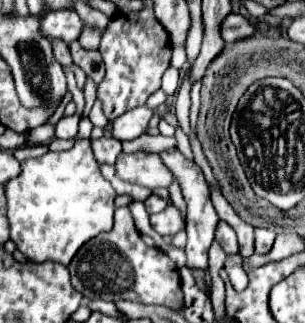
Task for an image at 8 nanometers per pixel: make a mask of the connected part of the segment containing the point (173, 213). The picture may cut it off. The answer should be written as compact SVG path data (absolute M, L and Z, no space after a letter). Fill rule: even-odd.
M169 204L163 212L159 214L151 214L151 226L155 228L155 232L159 232L161 236L175 236L181 228L183 228L183 218L181 218L181 212Z

